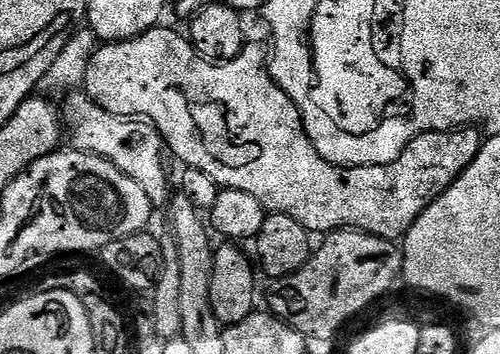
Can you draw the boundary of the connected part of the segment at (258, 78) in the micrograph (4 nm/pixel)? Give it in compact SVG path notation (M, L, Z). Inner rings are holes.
M157 25L151 27L149 31L144 31L134 39L108 41L103 45L97 46L96 50L91 52L86 59L86 79L88 75L86 94L88 98L110 113L130 115L148 120L148 122L154 124L160 131L160 137L164 140L167 150L171 152L171 154L173 151L173 153L184 162L183 166L185 168L193 167L202 173L210 173L210 177L214 177L214 181L220 184L221 188L238 189L242 193L250 193L250 197L258 197L258 201L269 212L294 217L294 221L298 221L310 233L316 233L316 231L331 233L341 229L351 229L353 231L366 231L370 235L377 235L383 239L393 241L403 240L408 230L418 221L420 214L423 213L439 195L446 193L446 189L450 189L450 185L455 181L456 176L461 175L464 168L471 165L474 157L478 157L482 146L482 135L475 126L469 125L463 129L457 129L447 133L425 133L414 137L414 141L410 141L410 145L406 145L406 149L398 157L398 161L394 161L390 165L374 165L373 167L335 167L333 163L322 158L318 153L318 149L314 149L314 145L310 141L310 137L304 128L304 119L300 116L300 111L294 105L294 101L272 80L271 70L266 66L270 59L266 47L263 47L260 43L248 41L244 44L244 52L241 53L237 59L231 59L228 63L212 63L210 60L202 58L199 53L192 48L191 42L189 42L185 36L183 39L174 28L164 26L165 25Z

